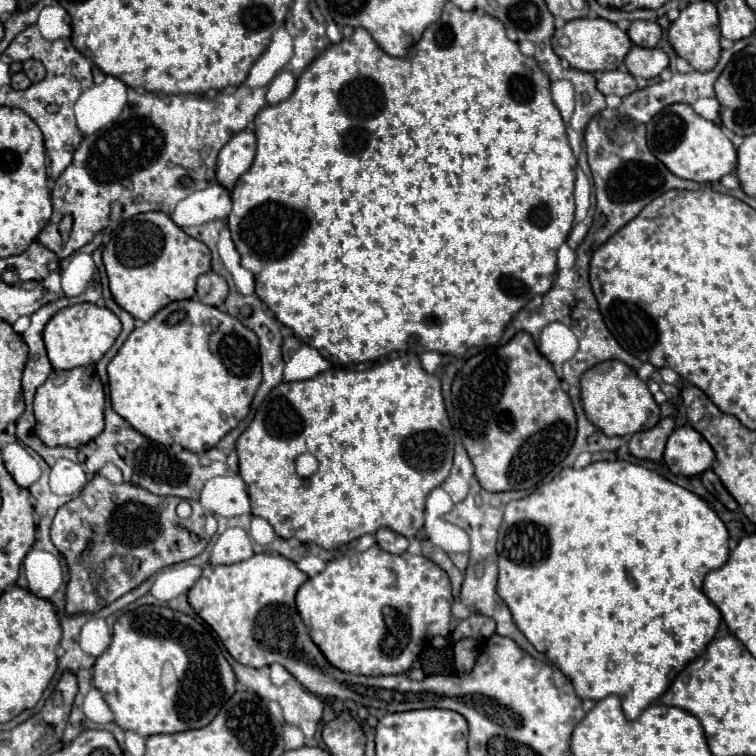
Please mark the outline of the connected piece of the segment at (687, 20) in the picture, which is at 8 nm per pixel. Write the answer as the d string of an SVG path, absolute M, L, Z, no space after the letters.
M696 1L688 3L682 11L680 17L670 25L668 29L668 39L674 47L674 51L686 59L696 71L710 71L718 59L720 59L720 27L718 27L718 13L716 5L712 1Z

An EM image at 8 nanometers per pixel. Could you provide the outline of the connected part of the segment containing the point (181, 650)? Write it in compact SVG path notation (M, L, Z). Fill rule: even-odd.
M144 605L136 613L124 613L116 621L110 647L94 663L92 683L104 695L108 707L114 713L116 725L142 737L202 729L216 717L220 707L236 691L236 675L212 631L186 613L154 605Z

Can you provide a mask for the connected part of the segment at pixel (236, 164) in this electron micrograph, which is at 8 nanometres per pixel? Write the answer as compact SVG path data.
M240 131L222 147L216 165L216 179L226 189L232 189L236 179L248 171L256 153L256 137L252 131Z

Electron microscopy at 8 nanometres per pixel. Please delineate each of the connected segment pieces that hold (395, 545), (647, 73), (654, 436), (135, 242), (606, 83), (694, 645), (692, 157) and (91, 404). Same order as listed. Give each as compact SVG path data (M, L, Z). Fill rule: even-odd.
M380 529L376 533L376 541L384 551L394 553L394 555L402 555L408 549L408 539L404 535L392 531L392 529Z
M634 45L624 59L626 69L634 77L644 77L644 79L658 77L668 67L668 63L670 63L668 55L662 49L658 49L658 47L646 49L646 47L638 47L638 45Z
M666 417L660 419L660 423L648 431L634 433L630 437L630 453L638 459L650 459L660 461L664 455L664 445L668 435L674 431L674 419Z
M142 213L122 221L104 247L104 267L110 279L114 301L132 317L148 321L172 301L192 299L196 279L210 271L210 249L186 235L166 213Z
M604 71L598 79L598 89L604 93L604 95L610 95L610 93L616 93L620 97L626 97L630 95L632 91L636 91L636 79L630 75L630 73L624 73L624 71Z
M598 461L590 463L584 469L562 469L550 483L538 487L524 499L510 501L504 511L504 521L500 525L498 535L498 595L504 599L508 609L512 611L514 623L526 635L526 639L536 647L536 651L544 653L560 671L572 681L574 691L580 699L600 701L608 695L622 697L622 709L628 721L634 721L646 707L650 707L664 691L672 685L672 679L692 661L696 659L704 647L714 639L716 629L720 625L718 607L700 591L702 581L710 569L718 569L728 559L728 531L720 517L694 493L678 487L676 483L664 479L656 471L646 467L628 463L628 461ZM608 661L616 665L612 671L608 669Z
M686 103L664 107L648 123L648 147L674 175L682 179L712 183L736 169L736 149L724 131L716 123L694 113L694 109Z
M94 365L76 367L70 371L54 369L52 375L38 387L34 399L36 435L48 447L80 447L104 431L104 387Z

